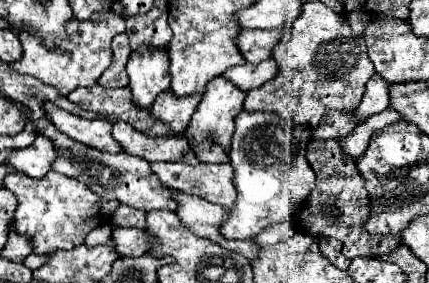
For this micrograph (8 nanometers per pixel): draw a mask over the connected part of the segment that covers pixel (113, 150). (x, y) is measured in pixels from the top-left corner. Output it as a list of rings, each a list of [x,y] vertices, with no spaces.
[[[45,104],[45,112],[49,116],[49,120],[53,122],[53,126],[67,134],[69,138],[89,146],[89,148],[95,148],[95,150],[101,150],[101,152],[109,152],[109,154],[119,154],[123,152],[121,144],[115,142],[115,138],[111,136],[111,124],[105,122],[105,120],[87,120],[87,118],[81,118],[81,116],[73,116],[53,104]]]

